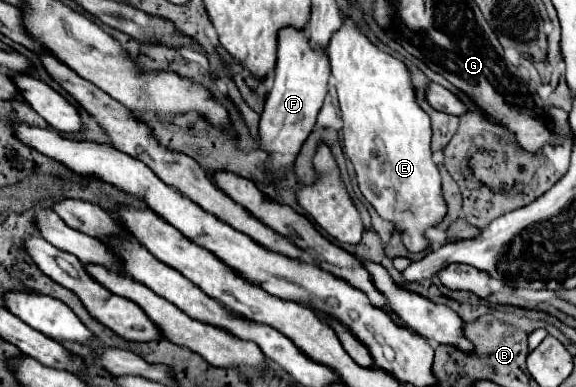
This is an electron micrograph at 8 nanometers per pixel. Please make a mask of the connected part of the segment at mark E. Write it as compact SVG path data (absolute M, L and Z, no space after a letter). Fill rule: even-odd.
M345 20L341 30L331 38L327 54L341 108L343 150L357 172L359 190L381 218L395 224L395 228L401 232L401 242L409 252L425 252L429 248L425 232L429 228L435 228L445 218L447 204L441 192L439 170L431 160L429 116L419 108L415 100L411 74L401 60L375 48L351 20Z

